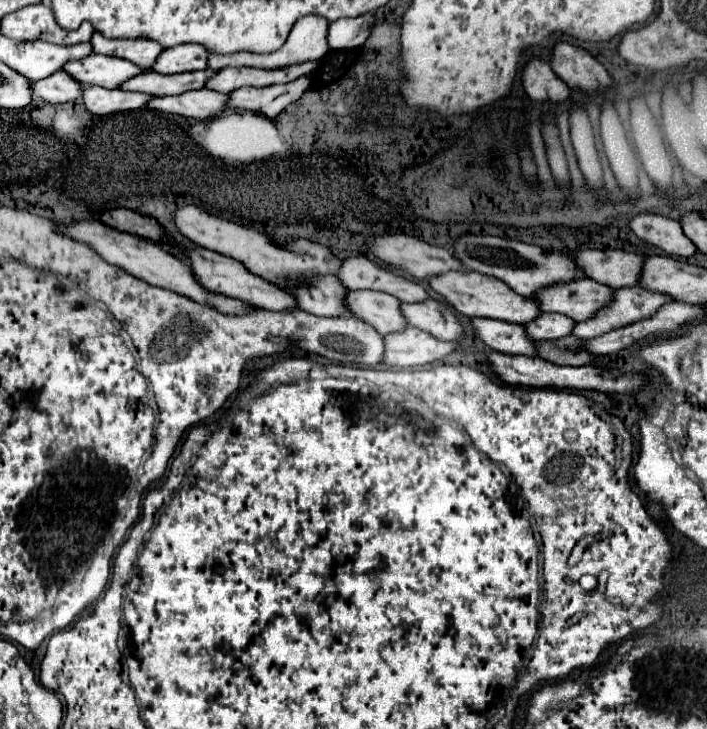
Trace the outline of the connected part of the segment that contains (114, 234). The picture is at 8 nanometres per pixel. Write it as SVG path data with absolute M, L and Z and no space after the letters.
M79 221L75 225L69 225L69 227L63 227L59 225L59 231L63 231L65 235L71 235L73 239L83 239L83 243L87 243L89 247L95 247L95 251L111 265L119 265L123 267L125 271L129 271L131 275L151 283L151 285L157 285L157 287L163 287L163 289L171 289L179 295L185 295L201 305L207 305L207 307L215 307L215 311L221 311L225 315L245 315L249 311L255 311L255 307L251 303L245 303L241 299L233 299L233 297L227 297L227 295L221 295L221 293L213 293L213 291L207 291L197 279L195 279L195 273L191 269L189 263L173 257L171 253L163 251L157 243L153 241L147 241L147 239L141 239L137 235L129 235L129 233L123 233L123 231L117 231L117 229L111 229L99 221Z

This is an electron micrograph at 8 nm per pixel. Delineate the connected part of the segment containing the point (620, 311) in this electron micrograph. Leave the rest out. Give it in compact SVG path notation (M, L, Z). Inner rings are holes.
M639 285L635 287L623 287L615 291L615 303L611 307L605 307L603 313L595 315L595 319L583 321L575 325L573 335L581 339L593 339L599 335L605 335L613 329L627 327L631 323L637 323L639 319L649 319L667 303L673 303L671 295L655 293L649 289L643 289Z

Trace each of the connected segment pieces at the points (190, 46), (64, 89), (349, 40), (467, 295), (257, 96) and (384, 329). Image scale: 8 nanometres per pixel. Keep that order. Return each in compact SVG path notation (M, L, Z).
M183 43L175 45L171 49L165 49L163 55L157 59L153 65L153 71L163 73L163 75L173 75L173 73L185 73L185 71L199 71L207 69L207 59L209 51L197 43Z
M59 71L47 79L35 81L33 95L45 99L47 103L69 103L83 97L83 85L67 71Z
M363 13L359 17L343 17L339 21L333 21L329 25L329 37L327 37L329 47L331 49L361 47L371 35L373 25L375 25L373 13Z
M449 271L445 275L439 275L435 279L429 279L431 287L445 297L445 301L459 313L469 315L469 317L487 317L487 319L499 319L499 321L507 321L507 323L521 323L527 325L533 319L537 319L541 315L541 305L539 301L529 299L525 295L515 293L511 287L507 287L507 283L503 283L501 279L477 273L477 271Z
M309 73L283 85L241 87L231 93L227 107L249 109L267 117L277 117L289 103L295 103L313 85L313 79L313 73Z
M349 291L347 307L351 313L367 323L371 323L379 333L395 333L407 329L407 319L401 311L401 301L383 291Z

